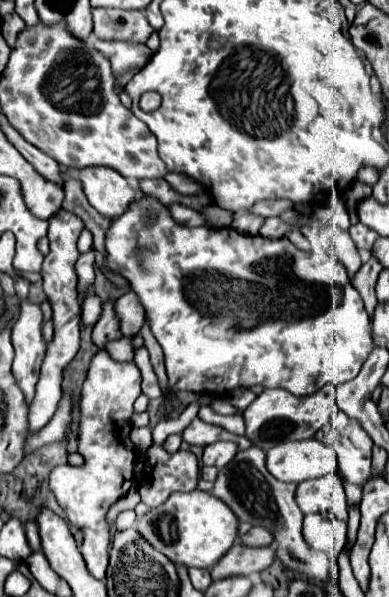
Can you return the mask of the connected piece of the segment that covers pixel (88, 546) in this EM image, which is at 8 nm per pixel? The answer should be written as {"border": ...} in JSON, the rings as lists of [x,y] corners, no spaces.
{"border":[[[97,351],[91,359],[83,393],[79,401],[79,453],[85,459],[83,467],[57,465],[49,475],[49,487],[63,507],[67,521],[83,531],[81,555],[89,573],[105,581],[109,565],[109,525],[105,521],[107,509],[121,499],[133,485],[133,461],[137,457],[129,441],[133,403],[141,395],[141,373],[135,363],[119,363],[107,351]]]}

